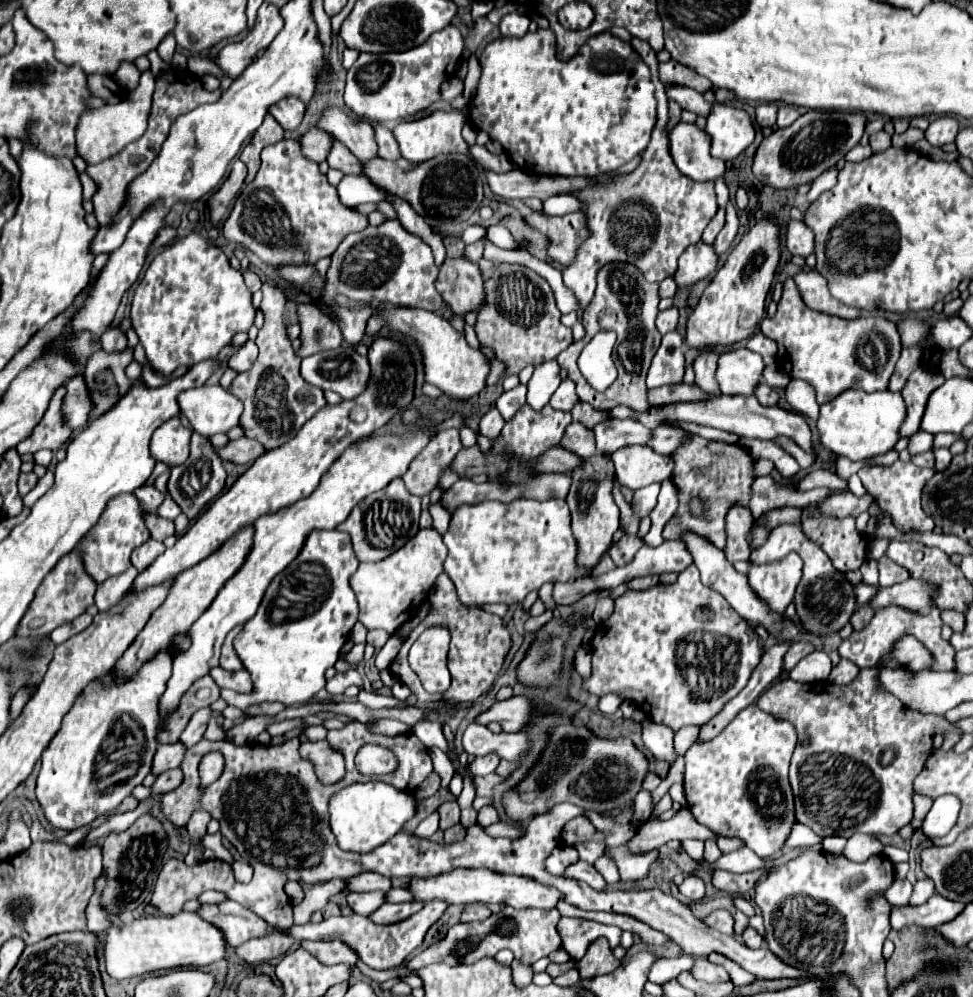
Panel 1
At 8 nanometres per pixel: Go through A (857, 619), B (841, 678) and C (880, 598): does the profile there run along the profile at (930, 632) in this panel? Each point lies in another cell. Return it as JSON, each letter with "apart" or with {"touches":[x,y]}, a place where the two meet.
{"A":{"touches":[867,624]},"B":{"touches":[852,662]},"C":{"touches":[905,608]}}

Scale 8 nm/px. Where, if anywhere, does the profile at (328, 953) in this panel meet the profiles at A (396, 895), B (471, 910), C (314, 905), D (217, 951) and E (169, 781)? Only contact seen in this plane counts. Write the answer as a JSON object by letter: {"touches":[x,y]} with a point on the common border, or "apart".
{"A":"apart","B":"apart","C":"apart","D":"apart","E":"apart"}

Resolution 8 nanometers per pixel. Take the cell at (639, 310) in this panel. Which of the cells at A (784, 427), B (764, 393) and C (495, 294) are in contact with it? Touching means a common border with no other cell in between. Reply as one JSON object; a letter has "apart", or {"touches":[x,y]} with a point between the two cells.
{"A":{"touches":[630,409]},"B":"apart","C":{"touches":[564,349]}}

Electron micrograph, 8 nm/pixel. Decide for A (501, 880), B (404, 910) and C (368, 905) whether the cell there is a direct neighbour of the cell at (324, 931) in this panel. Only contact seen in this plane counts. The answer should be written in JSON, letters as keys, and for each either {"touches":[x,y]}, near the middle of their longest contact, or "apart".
{"A":{"touches":[438,899]},"B":{"touches":[396,921]},"C":{"touches":[361,915]}}

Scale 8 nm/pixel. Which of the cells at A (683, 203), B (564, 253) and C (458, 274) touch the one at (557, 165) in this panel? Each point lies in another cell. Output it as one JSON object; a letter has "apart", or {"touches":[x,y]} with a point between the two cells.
{"A":{"touches":[653,92]},"B":"apart","C":"apart"}

